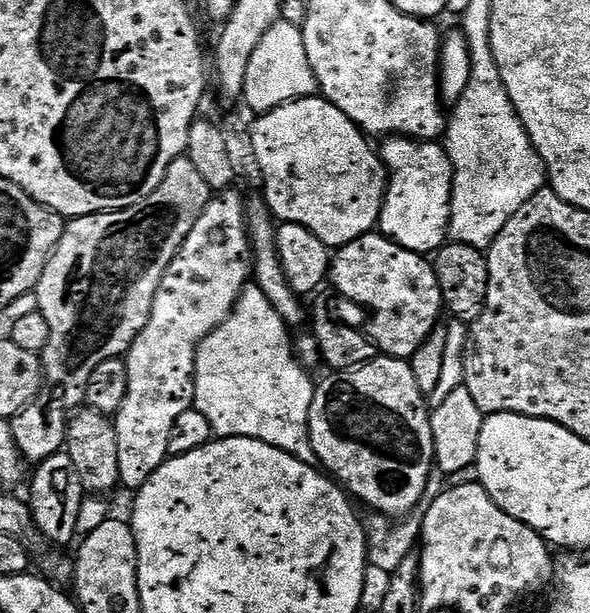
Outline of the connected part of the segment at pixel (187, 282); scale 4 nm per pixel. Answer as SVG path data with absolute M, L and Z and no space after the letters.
M236 190L217 191L213 195L212 201L206 206L202 218L198 218L198 222L194 222L194 230L190 230L186 242L182 242L174 262L170 262L170 266L158 286L158 294L154 294L154 306L150 310L150 322L146 322L142 334L132 343L132 347L126 353L126 363L128 365L126 402L122 402L122 406L117 410L114 417L116 433L118 434L118 474L120 475L120 483L125 489L127 487L132 488L131 490L140 489L152 477L154 470L158 470L158 466L162 466L165 460L169 459L168 443L170 442L170 429L174 427L174 422L180 415L186 414L186 410L193 407L196 398L196 345L201 340L205 340L218 326L222 326L222 322L228 320L232 311L236 308L238 298L243 294L244 289L249 287L251 276L252 242L248 238L248 217L246 215L245 197L240 197Z

